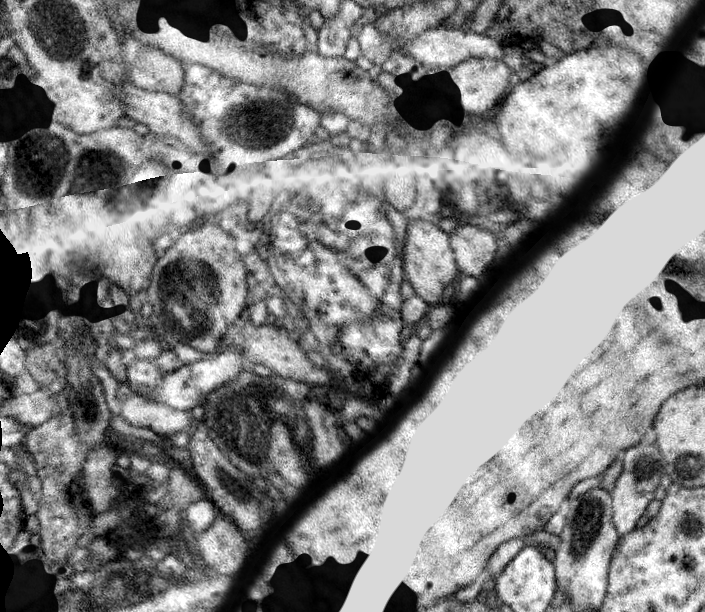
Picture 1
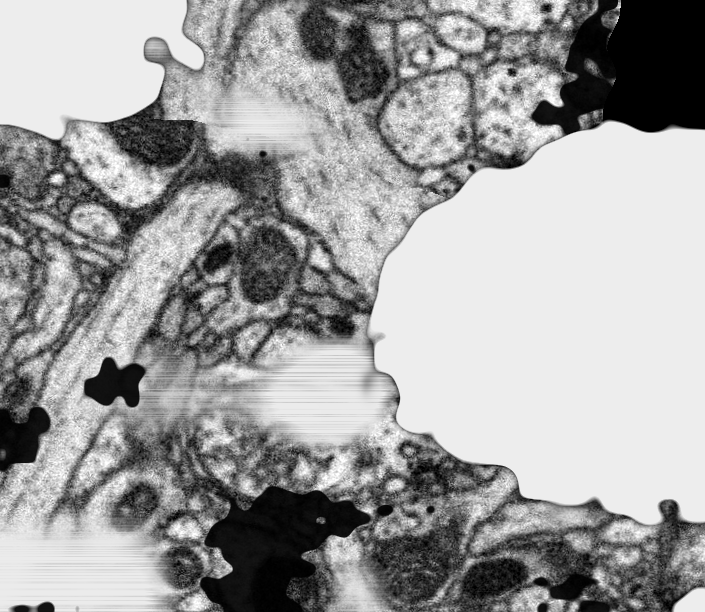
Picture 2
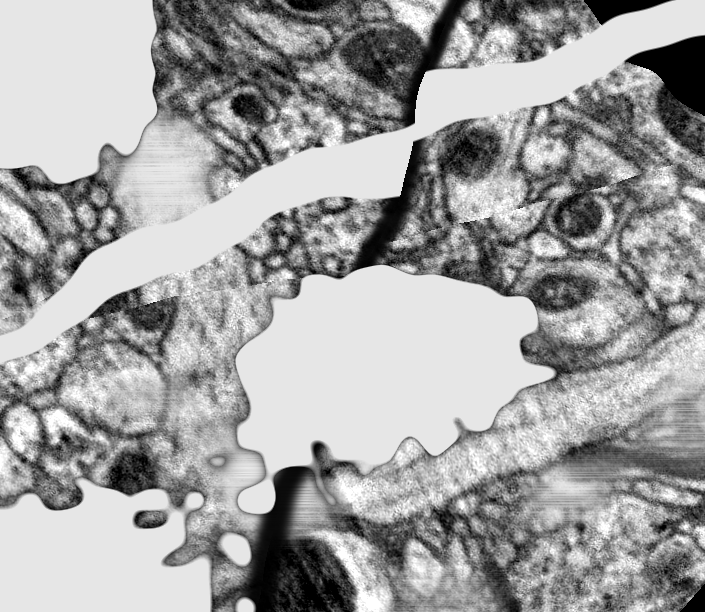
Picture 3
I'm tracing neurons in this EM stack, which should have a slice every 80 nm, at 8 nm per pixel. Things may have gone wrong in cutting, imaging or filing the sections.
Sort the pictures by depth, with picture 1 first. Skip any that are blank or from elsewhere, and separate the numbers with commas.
1, 2, 3

